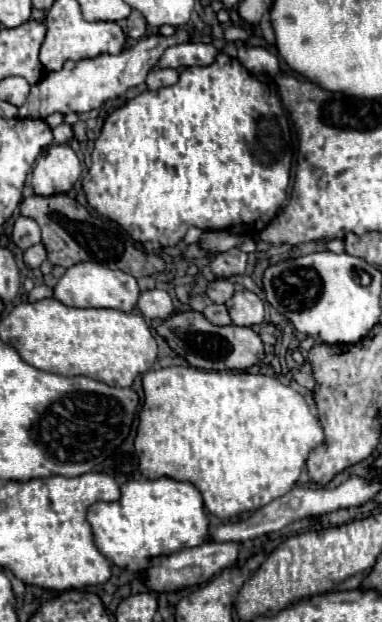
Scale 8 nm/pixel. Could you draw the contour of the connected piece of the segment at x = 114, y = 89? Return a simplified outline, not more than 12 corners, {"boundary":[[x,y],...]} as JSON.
{"boundary":[[169,44],[69,60],[31,86],[19,118],[81,114],[145,82]]}

